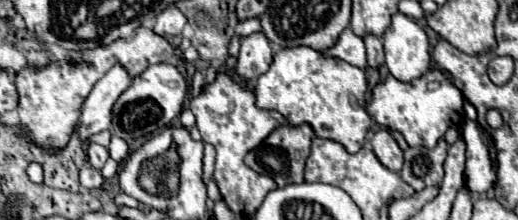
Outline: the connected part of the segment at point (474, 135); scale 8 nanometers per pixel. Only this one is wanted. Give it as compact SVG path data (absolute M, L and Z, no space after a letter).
M465 121L461 127L463 139L467 143L467 165L465 165L465 179L467 179L467 189L471 189L475 195L485 195L489 187L495 183L495 169L493 161L489 157L487 145L481 143L483 129L475 127L479 125L477 121Z

